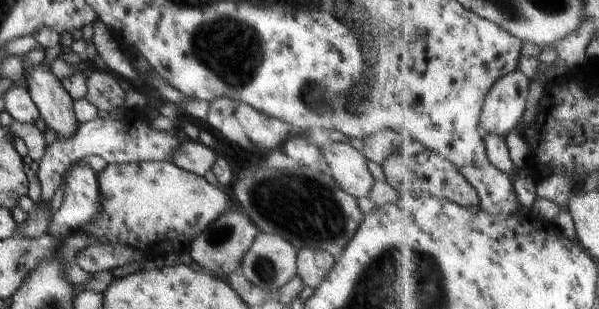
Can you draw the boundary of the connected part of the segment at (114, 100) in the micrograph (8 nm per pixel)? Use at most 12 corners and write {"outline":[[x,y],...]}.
{"outline":[[103,70],[86,79],[86,100],[106,112],[124,106],[127,92]]}

